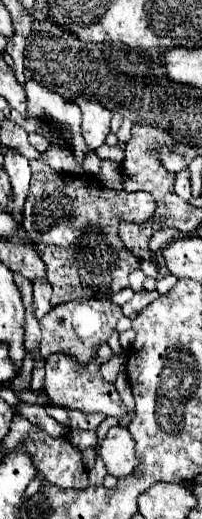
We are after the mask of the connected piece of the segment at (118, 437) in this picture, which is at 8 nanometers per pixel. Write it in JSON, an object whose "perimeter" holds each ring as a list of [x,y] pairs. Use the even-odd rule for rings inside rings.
{"perimeter":[[[111,427],[105,439],[99,443],[99,455],[109,471],[109,475],[121,479],[133,473],[137,467],[135,443],[125,427]]]}

